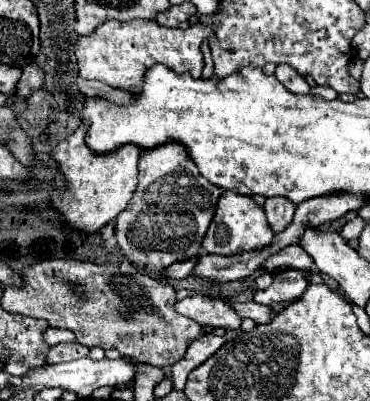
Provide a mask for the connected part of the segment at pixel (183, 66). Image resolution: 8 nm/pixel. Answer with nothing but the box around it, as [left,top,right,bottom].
[75,19,211,89]

